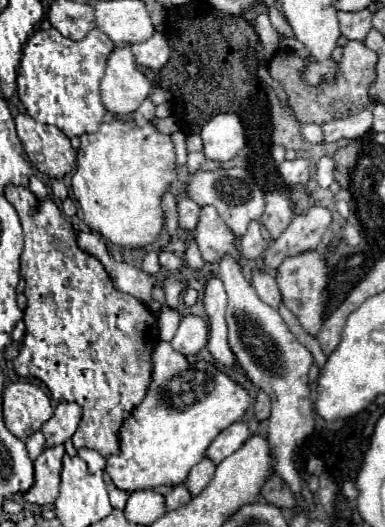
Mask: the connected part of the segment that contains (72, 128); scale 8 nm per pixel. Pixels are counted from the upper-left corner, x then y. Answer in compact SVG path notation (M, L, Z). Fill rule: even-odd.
M54 27L48 31L34 31L22 49L22 59L18 65L18 79L16 79L16 93L22 105L26 107L26 113L44 125L56 125L64 131L66 137L80 137L84 133L96 133L96 129L102 123L102 117L106 113L106 107L100 99L100 79L104 77L104 67L108 53L112 53L114 43L100 31L92 29L82 41L72 41L62 37Z

